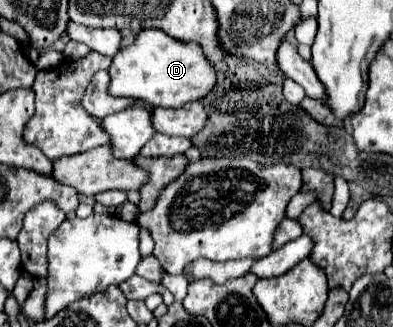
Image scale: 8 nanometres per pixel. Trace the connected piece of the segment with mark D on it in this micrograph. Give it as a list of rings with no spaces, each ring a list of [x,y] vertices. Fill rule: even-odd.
[[[143,29],[131,45],[121,49],[111,61],[109,75],[111,95],[135,97],[149,107],[179,109],[185,103],[205,97],[217,85],[217,71],[197,43],[173,39],[159,29]]]

